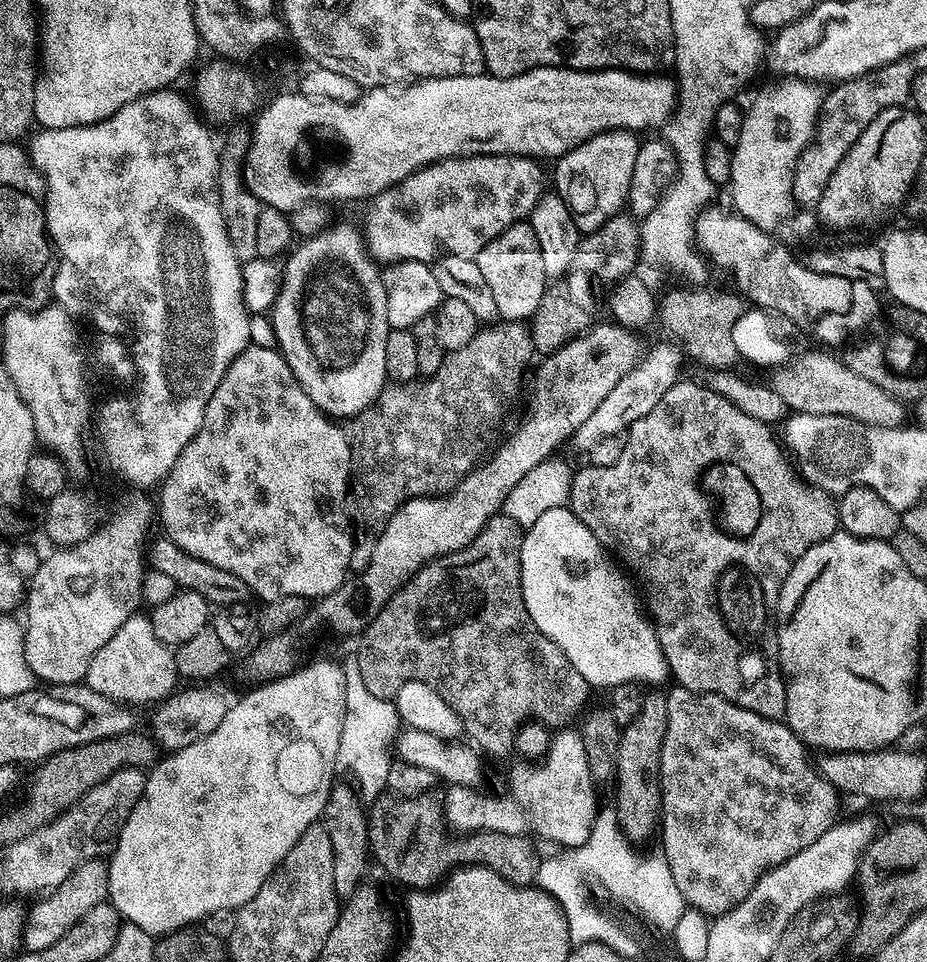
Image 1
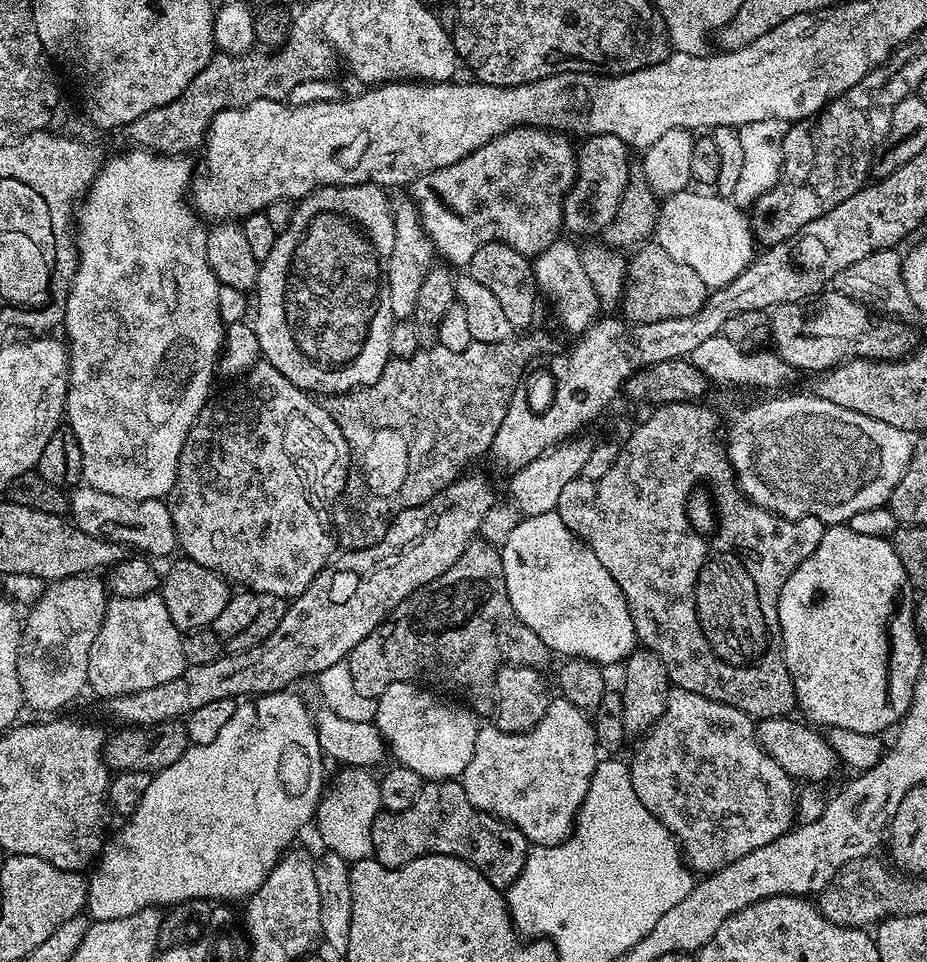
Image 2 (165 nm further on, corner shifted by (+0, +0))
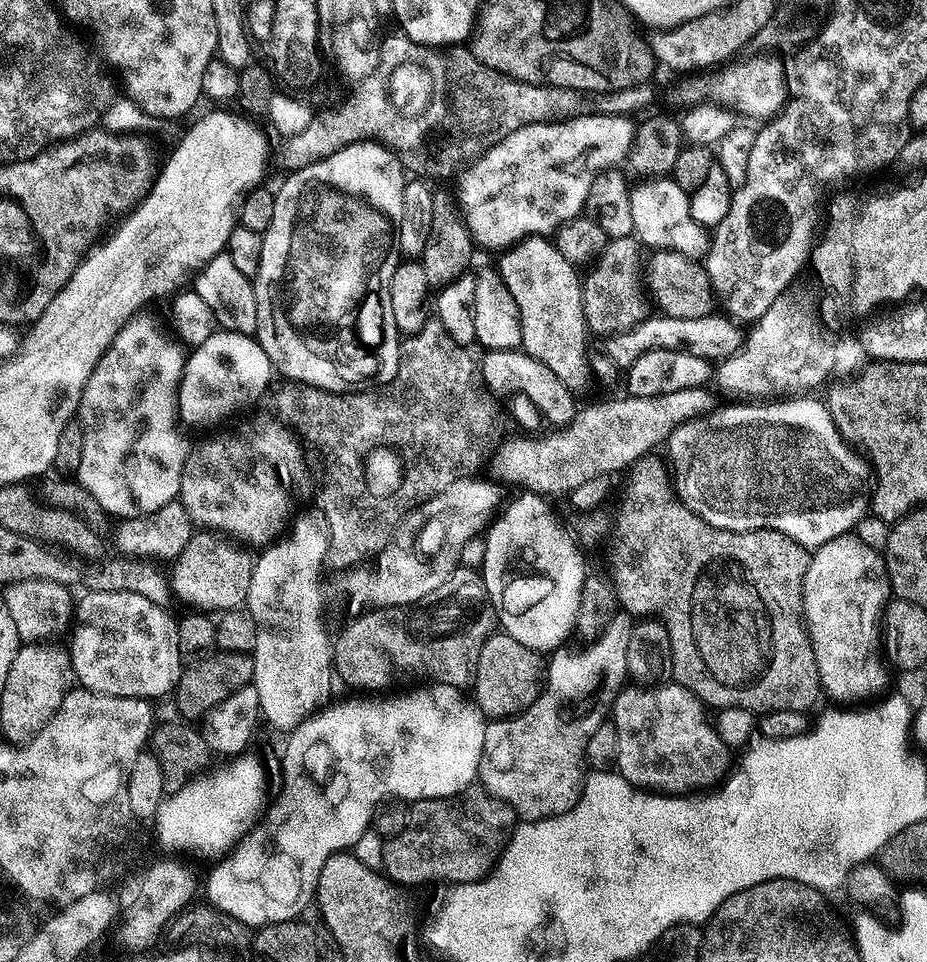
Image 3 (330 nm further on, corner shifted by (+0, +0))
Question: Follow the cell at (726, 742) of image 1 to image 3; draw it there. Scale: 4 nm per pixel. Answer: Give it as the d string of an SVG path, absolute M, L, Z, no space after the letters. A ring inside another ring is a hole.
M675 682L621 688L610 709L610 719L618 734L615 771L624 776L633 788L643 788L657 794L688 794L693 790L708 790L719 785L730 772L730 750L722 742L715 723L707 714L706 705L690 690Z

